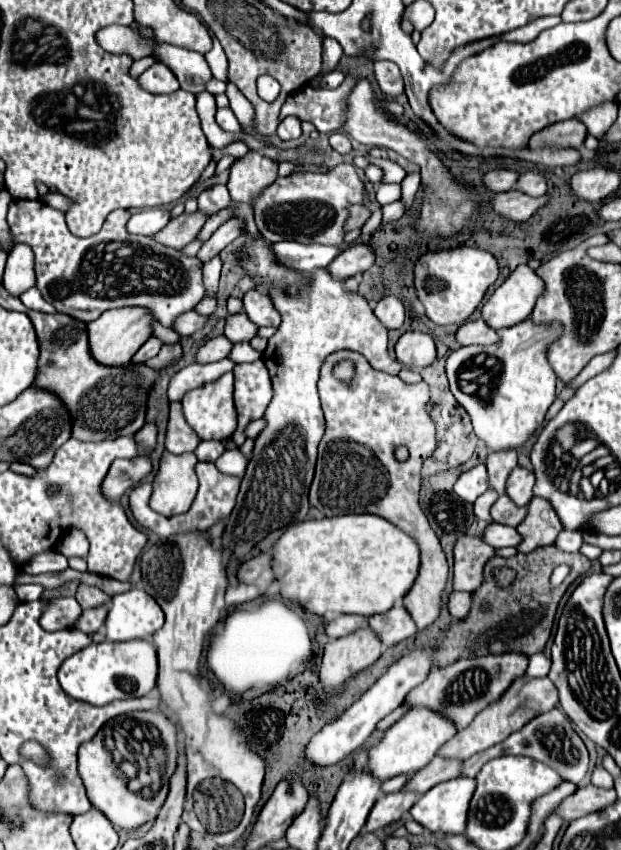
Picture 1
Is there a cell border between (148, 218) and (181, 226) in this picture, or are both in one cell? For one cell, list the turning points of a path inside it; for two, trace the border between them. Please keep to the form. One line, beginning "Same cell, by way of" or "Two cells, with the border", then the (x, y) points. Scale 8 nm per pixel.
Two cells, with the border (151, 236), (155, 235), (156, 233), (159, 233), (160, 229), (166, 228), (166, 225), (169, 224), (171, 219)

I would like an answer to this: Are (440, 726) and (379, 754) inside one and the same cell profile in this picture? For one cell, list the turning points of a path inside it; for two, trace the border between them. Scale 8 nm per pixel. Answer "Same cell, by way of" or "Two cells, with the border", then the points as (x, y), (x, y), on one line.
Same cell, by way of (411, 740)

